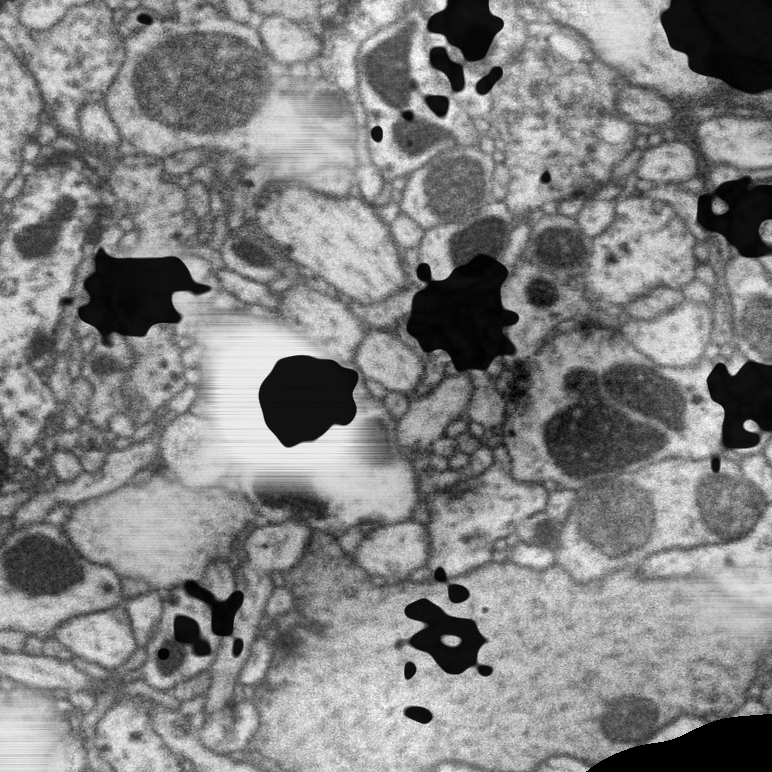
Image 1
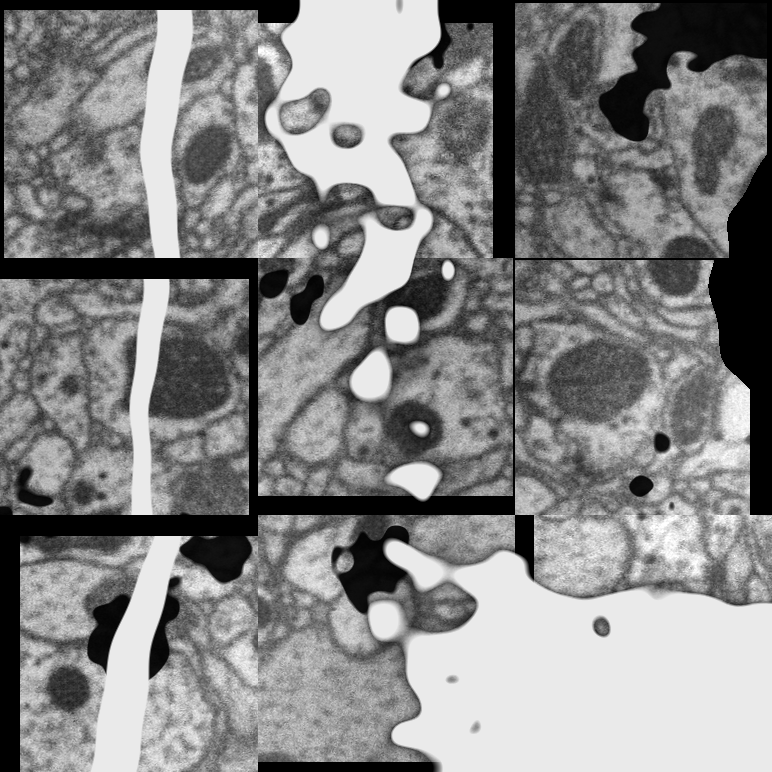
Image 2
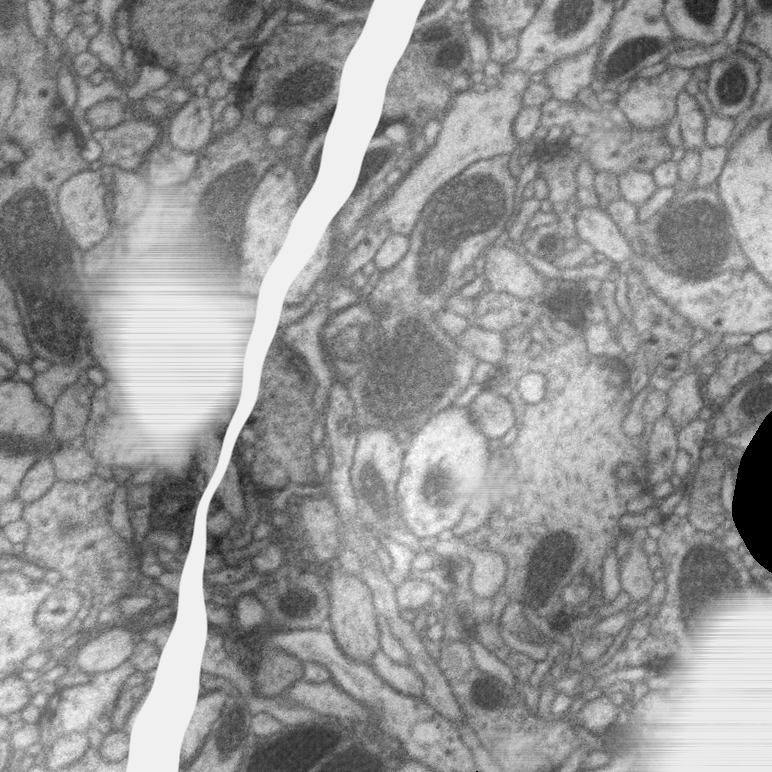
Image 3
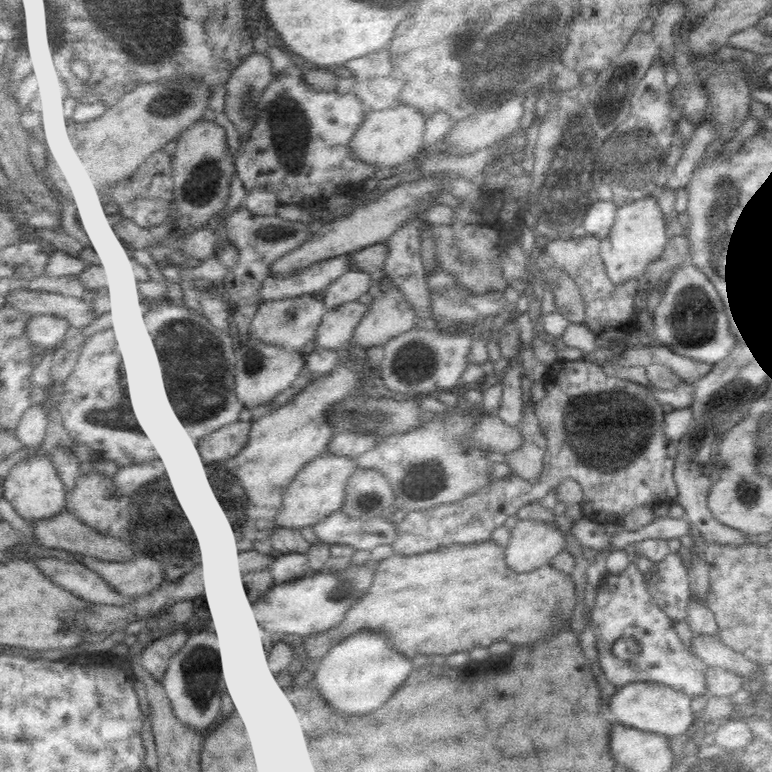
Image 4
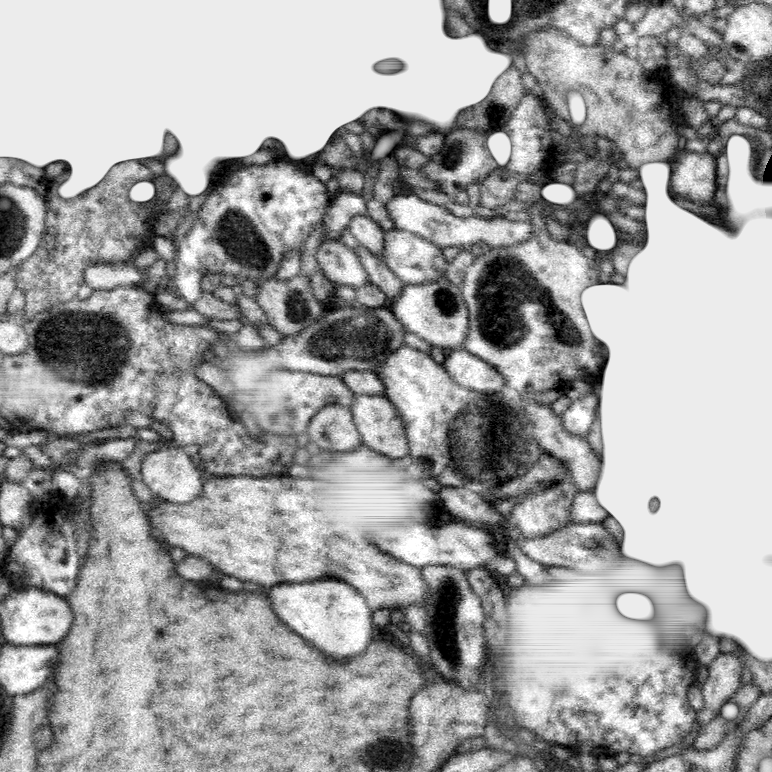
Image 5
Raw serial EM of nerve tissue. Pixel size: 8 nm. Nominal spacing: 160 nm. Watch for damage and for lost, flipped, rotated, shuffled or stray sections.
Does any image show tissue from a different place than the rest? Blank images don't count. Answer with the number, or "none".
3

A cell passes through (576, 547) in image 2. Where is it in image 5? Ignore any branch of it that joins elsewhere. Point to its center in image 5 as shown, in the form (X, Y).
(282, 529)

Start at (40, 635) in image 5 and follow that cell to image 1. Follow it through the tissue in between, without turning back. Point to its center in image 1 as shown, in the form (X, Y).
(105, 639)

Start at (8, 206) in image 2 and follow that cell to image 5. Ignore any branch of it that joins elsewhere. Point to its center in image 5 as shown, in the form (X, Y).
(695, 178)

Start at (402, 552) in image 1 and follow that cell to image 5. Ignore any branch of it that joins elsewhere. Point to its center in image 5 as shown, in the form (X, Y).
(334, 619)

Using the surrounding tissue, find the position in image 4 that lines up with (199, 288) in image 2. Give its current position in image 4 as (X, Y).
(214, 295)

